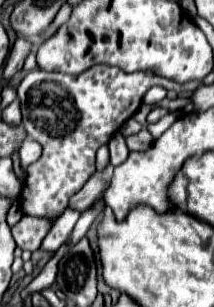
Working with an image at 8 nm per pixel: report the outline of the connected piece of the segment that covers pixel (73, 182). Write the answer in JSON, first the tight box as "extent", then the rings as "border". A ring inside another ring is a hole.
{"extent":[18,65,198,219],"border":[[[94,65],[76,77],[64,75],[64,73],[48,73],[44,69],[30,71],[18,87],[18,97],[22,103],[22,127],[28,137],[36,139],[44,147],[44,153],[36,163],[32,163],[28,167],[28,177],[24,181],[22,193],[20,193],[22,213],[32,215],[32,217],[42,217],[42,219],[58,219],[58,215],[64,213],[68,199],[76,191],[80,191],[82,185],[90,179],[90,175],[96,171],[94,161],[96,161],[98,147],[106,145],[110,141],[110,137],[122,127],[122,123],[138,111],[142,97],[154,85],[162,85],[166,91],[176,91],[176,93],[192,91],[198,87],[196,81],[174,83],[170,79],[156,77],[156,75],[142,73],[142,71],[140,73],[124,73],[122,69],[110,67],[110,65]],[[50,131],[68,131],[68,133],[66,135],[50,135]]]}

